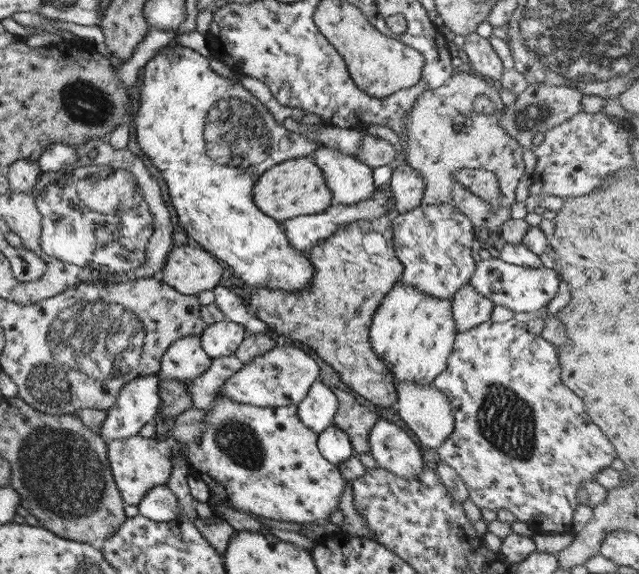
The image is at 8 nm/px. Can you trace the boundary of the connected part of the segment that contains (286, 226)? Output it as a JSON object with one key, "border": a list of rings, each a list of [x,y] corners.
{"border":[[[380,188],[373,193],[371,199],[365,199],[353,205],[333,204],[325,211],[313,215],[298,215],[280,222],[283,229],[286,241],[291,245],[295,252],[306,253],[311,247],[314,247],[321,240],[326,239],[332,235],[339,227],[344,227],[349,223],[355,223],[358,219],[365,219],[368,221],[378,220],[379,216],[385,215],[387,212],[387,201],[391,199],[385,197]]]}

